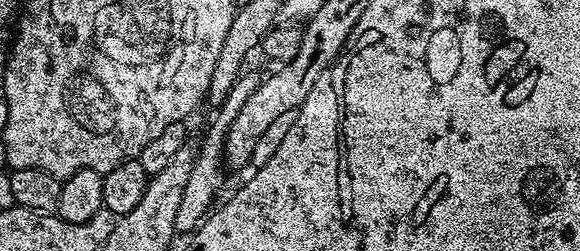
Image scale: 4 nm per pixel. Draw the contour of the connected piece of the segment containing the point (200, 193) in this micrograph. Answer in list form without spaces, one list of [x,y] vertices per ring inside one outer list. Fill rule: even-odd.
[[[250,71],[244,72],[237,79],[237,83],[233,83],[233,91],[229,91],[229,95],[225,95],[225,99],[212,112],[215,114],[212,115],[211,122],[208,123],[207,130],[203,133],[203,142],[201,140],[198,142],[195,164],[191,167],[189,180],[186,181],[185,191],[181,195],[181,204],[177,207],[177,215],[175,216],[176,234],[190,235],[194,233],[212,212],[213,206],[216,204],[215,192],[218,191],[219,184],[223,181],[222,175],[219,174],[218,165],[222,166],[224,164],[223,144],[227,138],[229,123],[233,123],[237,111],[241,111],[245,99],[249,99],[249,95],[253,95],[253,91],[257,91],[259,83],[260,78],[258,76],[254,77]]]

